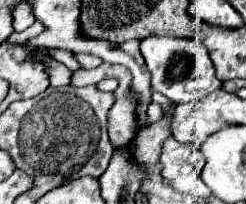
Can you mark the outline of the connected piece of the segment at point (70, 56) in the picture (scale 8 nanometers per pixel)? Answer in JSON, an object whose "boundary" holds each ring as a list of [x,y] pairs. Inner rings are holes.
{"boundary":[[[54,49],[54,51],[52,51],[52,55],[54,55],[54,59],[56,59],[56,61],[64,63],[64,65],[66,65],[70,71],[80,69],[80,63],[76,61],[74,53],[70,53],[70,51],[66,51],[66,49]]]}

